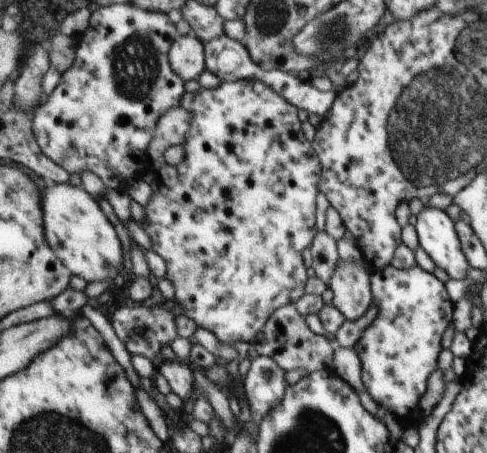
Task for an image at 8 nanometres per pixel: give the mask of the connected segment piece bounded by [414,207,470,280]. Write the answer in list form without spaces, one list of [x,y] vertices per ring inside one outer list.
[[[424,207],[416,215],[414,229],[419,246],[450,279],[465,278],[469,263],[460,247],[460,240],[453,222],[444,211]]]

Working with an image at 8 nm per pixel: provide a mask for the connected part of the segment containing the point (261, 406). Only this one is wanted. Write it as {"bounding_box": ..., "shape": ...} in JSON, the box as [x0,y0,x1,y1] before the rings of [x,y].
{"bounding_box":[243,355,290,424],"shape":[[[267,355],[251,362],[251,369],[243,380],[254,423],[261,424],[266,415],[284,401],[290,387],[285,371]]]}

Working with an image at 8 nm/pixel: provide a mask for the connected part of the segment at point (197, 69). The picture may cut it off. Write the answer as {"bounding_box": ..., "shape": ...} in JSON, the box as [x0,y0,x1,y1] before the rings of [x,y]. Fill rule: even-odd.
{"bounding_box":[170,33,208,81],"shape":[[[193,33],[181,35],[171,47],[170,61],[184,81],[199,79],[208,69],[204,42]]]}

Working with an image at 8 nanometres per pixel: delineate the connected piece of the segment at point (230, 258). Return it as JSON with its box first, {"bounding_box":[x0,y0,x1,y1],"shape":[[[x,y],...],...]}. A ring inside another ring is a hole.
{"bounding_box":[141,79,322,344],"shape":[[[245,79],[238,80],[235,82],[227,82],[224,83],[216,89],[213,90],[205,90],[201,88],[197,93],[194,94],[194,100],[191,104],[192,119],[191,119],[191,128],[188,134],[188,139],[183,148],[185,148],[185,157],[183,161],[176,166],[166,165],[163,166],[160,170],[154,171],[155,173],[155,182],[158,184],[158,192],[155,194],[151,194],[148,204],[146,205],[146,209],[148,215],[146,216],[146,220],[141,223],[143,224],[143,230],[147,232],[149,238],[151,239],[152,248],[157,253],[160,254],[167,262],[168,262],[168,278],[173,284],[173,288],[175,290],[175,294],[173,296],[173,302],[175,302],[175,309],[178,309],[180,306],[183,307],[183,314],[188,318],[192,318],[195,320],[197,326],[207,329],[211,333],[217,336],[218,340],[221,343],[229,343],[233,344],[233,342],[243,342],[247,343],[252,342],[253,339],[257,338],[257,336],[262,332],[263,327],[266,326],[271,316],[274,315],[275,311],[278,311],[280,308],[286,307],[287,305],[296,305],[299,300],[303,298],[303,294],[305,294],[305,286],[307,286],[307,280],[309,280],[309,274],[307,274],[307,266],[305,266],[305,262],[303,262],[303,250],[305,248],[309,248],[311,244],[313,244],[313,240],[315,240],[315,222],[317,222],[317,184],[322,182],[321,178],[321,161],[317,162],[317,151],[315,150],[312,142],[306,137],[306,133],[304,132],[303,122],[300,119],[299,112],[300,110],[294,104],[291,104],[290,101],[286,99],[286,97],[281,96],[278,92],[275,92],[270,86],[267,86],[264,82],[256,81],[255,79]]]}

